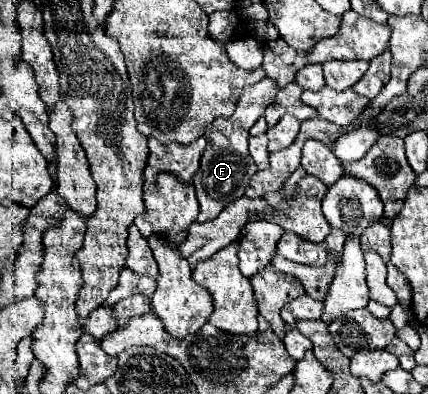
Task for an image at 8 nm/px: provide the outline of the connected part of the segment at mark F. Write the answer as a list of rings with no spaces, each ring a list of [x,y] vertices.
[[[267,77],[251,87],[245,87],[233,117],[229,117],[229,119],[219,117],[217,121],[213,121],[213,125],[207,127],[207,131],[205,131],[207,147],[201,157],[201,167],[191,181],[195,187],[195,193],[197,193],[199,205],[201,205],[201,213],[197,219],[199,223],[215,219],[229,201],[243,197],[251,177],[257,173],[257,167],[253,165],[253,159],[249,157],[249,151],[247,151],[249,129],[265,113],[265,109],[273,103],[273,97],[277,95],[277,91],[279,91],[277,83],[269,81]]]

